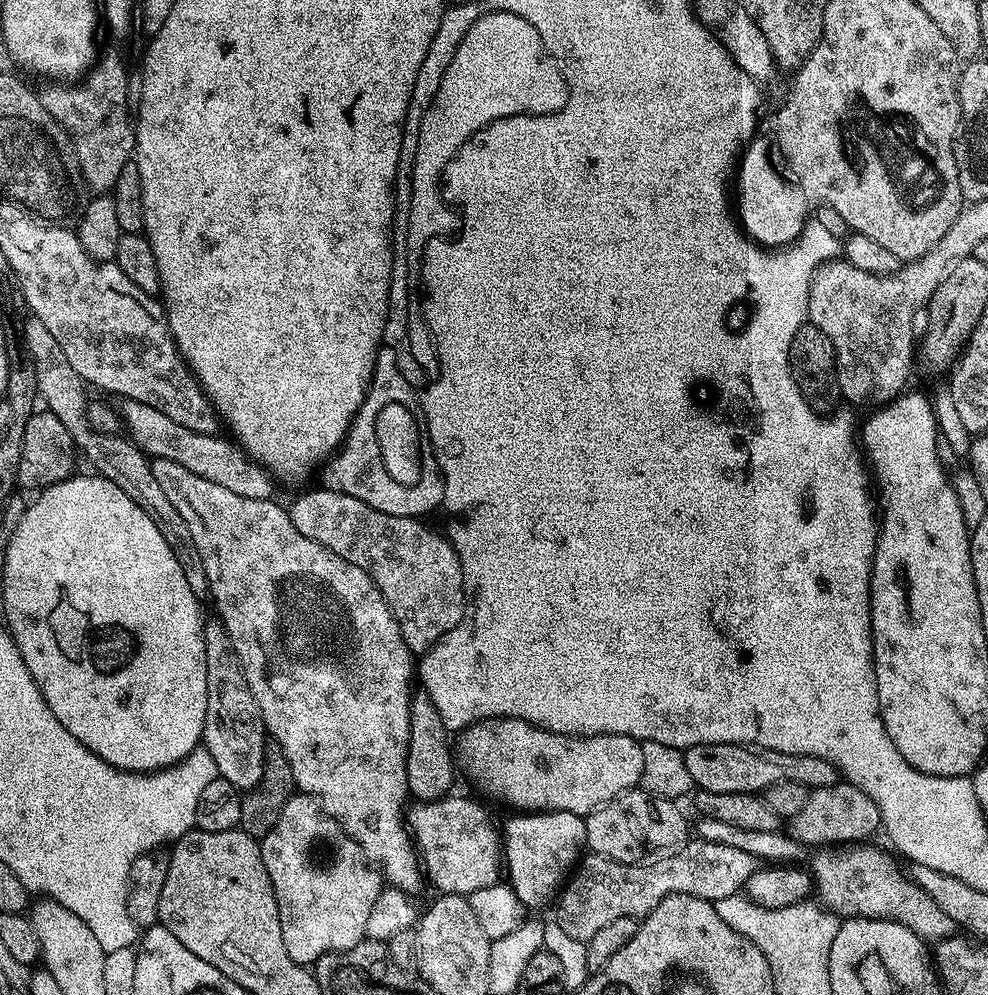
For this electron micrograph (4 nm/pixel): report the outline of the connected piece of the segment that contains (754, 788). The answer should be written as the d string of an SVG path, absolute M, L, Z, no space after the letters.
M699 744L683 749L683 756L693 785L702 791L713 791L714 794L760 794L778 782L798 782L798 786L806 786L810 790L838 783L838 773L834 765L806 754L769 752L743 744Z

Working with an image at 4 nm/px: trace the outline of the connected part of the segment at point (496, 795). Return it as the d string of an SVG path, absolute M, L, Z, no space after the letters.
M484 718L475 724L469 724L463 729L460 741L454 744L454 760L458 765L459 771L464 772L472 779L472 784L484 796L489 796L492 800L497 800L500 804L505 804L508 808L516 808L520 814L539 814L542 812L569 812L587 818L591 812L604 804L609 804L617 796L624 795L625 792L633 791L639 785L640 775L642 774L642 750L641 741L630 738L629 736L596 736L593 734L567 734L559 736L557 732L547 732L545 728L534 724L528 724L522 718Z

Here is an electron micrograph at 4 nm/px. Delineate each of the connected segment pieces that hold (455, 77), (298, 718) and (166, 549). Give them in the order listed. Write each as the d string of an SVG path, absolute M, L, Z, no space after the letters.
M492 12L478 18L477 21L470 25L468 33L462 38L458 50L454 54L454 58L450 62L450 66L446 70L445 76L441 80L441 86L437 90L437 94L430 100L427 105L428 113L419 117L420 133L418 134L418 150L416 151L416 165L412 168L412 209L410 210L410 218L408 219L408 252L412 254L420 253L420 244L426 242L429 245L437 238L448 238L452 231L455 233L458 228L458 216L451 212L449 201L446 199L445 193L442 191L442 181L445 172L448 170L448 163L456 157L456 152L475 132L479 132L495 124L501 120L505 120L508 116L544 116L547 112L561 112L566 106L570 95L570 87L568 88L568 80L564 77L564 72L560 69L561 61L550 51L549 45L544 43L544 39L538 34L538 30L534 30L534 26L530 26L530 22L526 22L526 18L522 18L518 14L506 12Z
M152 460L152 469L154 470L154 478L158 478L158 486L162 486L162 490L166 494L166 498L170 498L170 503L174 506L174 510L178 510L178 514L182 514L182 522L186 522L186 526L190 526L190 538L194 538L194 546L200 555L202 566L206 570L206 578L208 579L207 591L212 591L212 596L216 599L216 608L218 618L226 626L226 634L230 634L230 642L234 646L234 650L238 654L238 662L242 666L242 670L246 674L246 682L250 686L250 694L254 694L254 702L258 702L258 710L260 716L264 719L264 726L267 735L278 742L278 746L282 746L282 754L286 758L286 762L292 771L292 779L295 787L301 793L307 794L320 802L324 815L335 820L340 825L340 829L346 833L356 845L364 851L364 858L369 864L375 866L382 873L383 879L387 881L391 887L405 893L413 894L420 888L420 876L422 880L422 861L418 855L418 849L414 843L413 837L410 835L409 825L406 823L406 807L404 803L410 800L408 791L408 779L406 778L406 758L408 757L408 739L410 738L410 708L412 706L412 697L414 695L414 687L412 688L412 680L414 684L414 654L406 646L406 642L402 638L402 630L398 626L398 622L394 618L394 614L390 610L390 606L382 598L382 594L378 590L378 586L370 578L370 574L366 574L366 570L362 570L358 566L354 566L354 562L346 562L346 558L342 558L338 554L334 554L330 550L326 550L326 546L322 546L318 542L314 542L310 538L306 538L306 534L298 534L298 530L294 530L294 522L288 516L287 507L282 503L275 504L275 499L269 498L259 500L258 498L242 498L242 494L234 494L230 490L226 490L226 486L218 486L214 482L206 482L206 478L198 478L198 474L190 474L190 470L186 470L186 466L178 466L178 462L170 462L169 460Z
M73 474L67 480L51 484L39 493L36 501L24 509L22 522L14 530L6 550L4 576L4 620L3 623L26 662L32 680L44 695L44 701L50 706L54 718L82 744L102 758L110 766L122 771L151 773L168 768L186 758L201 743L206 722L206 654L204 653L205 613L200 613L200 604L196 601L197 589L186 582L174 550L162 538L162 530L154 526L150 514L142 510L114 482L105 476L91 474L79 476Z

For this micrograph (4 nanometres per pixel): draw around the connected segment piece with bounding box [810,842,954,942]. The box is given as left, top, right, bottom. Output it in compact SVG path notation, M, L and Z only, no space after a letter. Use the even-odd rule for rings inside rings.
M857 842L843 846L828 846L817 852L820 853L812 860L810 877L815 895L820 895L819 903L828 911L835 912L841 918L857 916L871 920L898 922L906 926L906 930L918 934L925 942L939 942L953 935L954 925L950 917L938 906L938 902L934 902L934 898L930 898L926 890L920 888L912 880L911 875L905 869L904 872L900 869L901 861L891 851L883 852L882 849L875 848L872 842Z

